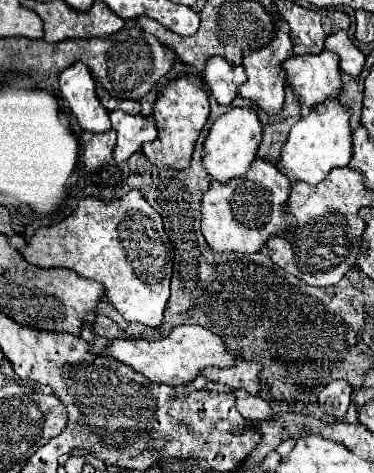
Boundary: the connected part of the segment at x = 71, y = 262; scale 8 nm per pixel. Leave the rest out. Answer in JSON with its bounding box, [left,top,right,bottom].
[21,189,173,327]

